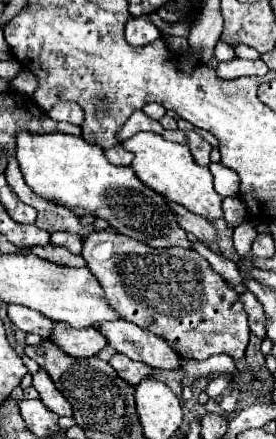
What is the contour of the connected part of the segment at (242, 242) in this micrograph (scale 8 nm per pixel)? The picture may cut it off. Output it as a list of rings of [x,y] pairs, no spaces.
[[[247,220],[241,222],[235,232],[233,232],[233,242],[235,242],[235,250],[239,256],[249,256],[251,250],[251,242],[257,236],[257,230],[253,224],[249,224]]]

